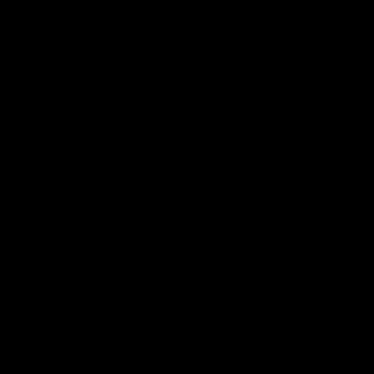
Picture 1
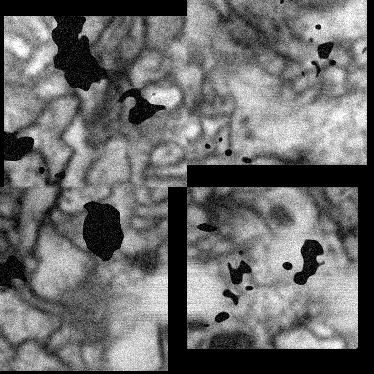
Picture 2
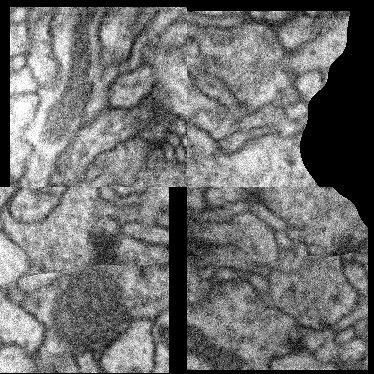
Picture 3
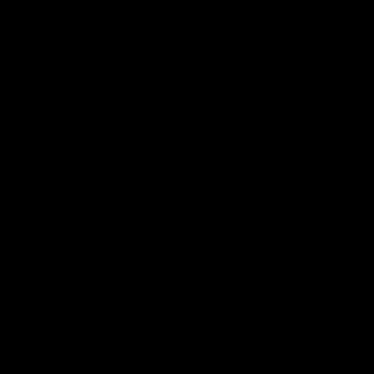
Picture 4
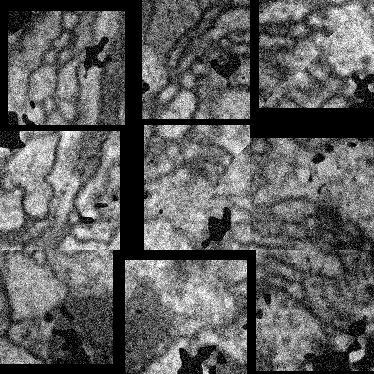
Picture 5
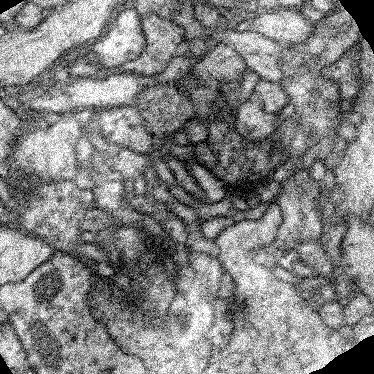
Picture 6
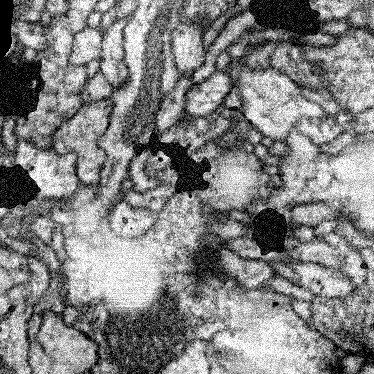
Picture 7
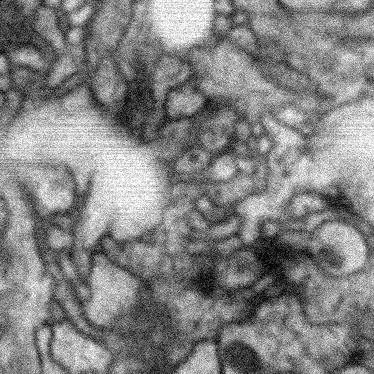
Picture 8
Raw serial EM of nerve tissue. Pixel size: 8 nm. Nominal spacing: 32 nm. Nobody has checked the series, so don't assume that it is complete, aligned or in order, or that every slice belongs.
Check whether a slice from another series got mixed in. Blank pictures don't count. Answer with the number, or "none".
none

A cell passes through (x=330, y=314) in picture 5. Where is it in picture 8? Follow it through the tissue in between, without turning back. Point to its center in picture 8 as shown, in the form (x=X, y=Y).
(x=327, y=300)

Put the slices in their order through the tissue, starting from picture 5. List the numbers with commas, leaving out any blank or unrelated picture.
5, 7, 3, 8, 2, 6

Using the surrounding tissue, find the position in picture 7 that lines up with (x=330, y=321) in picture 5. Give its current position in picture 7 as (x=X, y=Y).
(x=340, y=342)

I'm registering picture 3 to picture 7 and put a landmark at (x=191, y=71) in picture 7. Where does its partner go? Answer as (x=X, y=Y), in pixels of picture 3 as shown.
(x=117, y=64)

